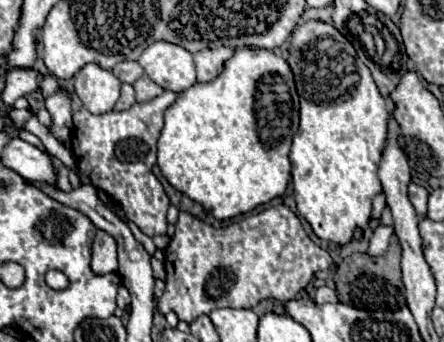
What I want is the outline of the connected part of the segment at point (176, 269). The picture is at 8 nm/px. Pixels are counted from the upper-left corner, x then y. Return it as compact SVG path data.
M286 204L270 206L226 228L214 228L190 216L188 212L180 212L180 218L176 222L176 234L166 248L164 260L166 290L156 300L158 312L160 314L174 312L178 320L190 324L200 314L210 314L214 308L254 308L260 300L266 298L276 298L284 302L296 298L306 288L310 278L318 270L328 270L330 264L332 264L330 254L312 242L300 218Z

